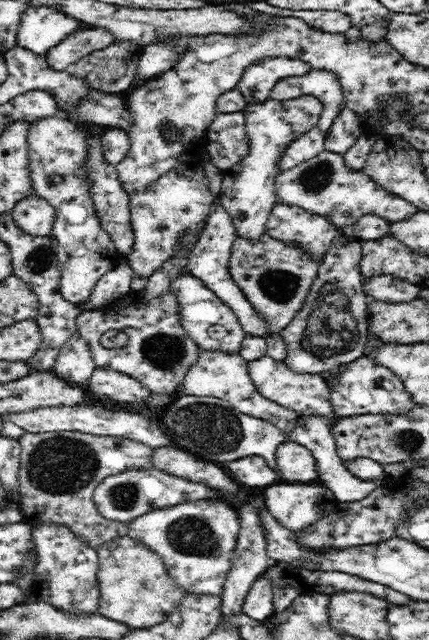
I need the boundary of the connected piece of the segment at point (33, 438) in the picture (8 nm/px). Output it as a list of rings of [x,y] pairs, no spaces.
[[[25,431],[18,439],[22,452],[17,491],[23,497],[22,516],[29,524],[33,521],[68,524],[94,549],[127,535],[128,523],[103,518],[94,506],[92,494],[107,476],[146,468],[147,452],[151,452],[151,448],[143,448],[128,438],[79,431]]]

